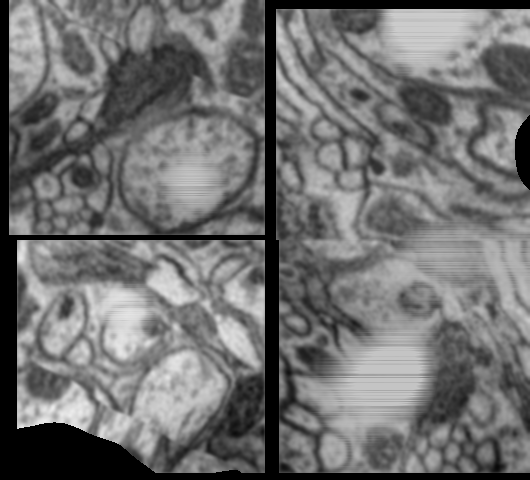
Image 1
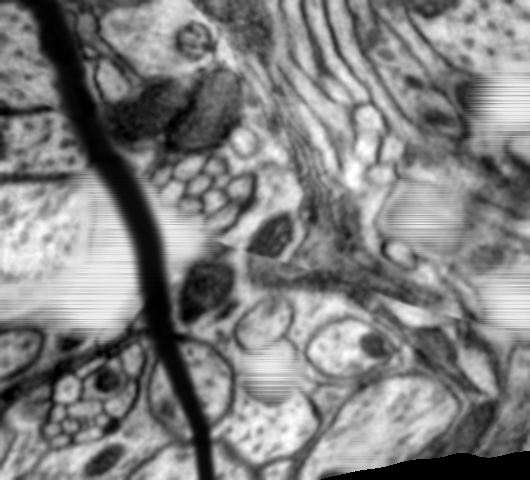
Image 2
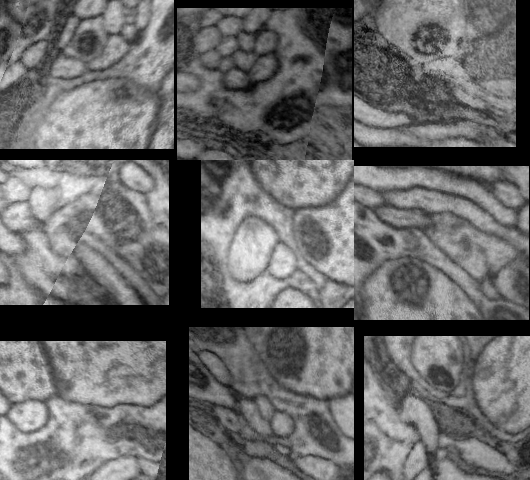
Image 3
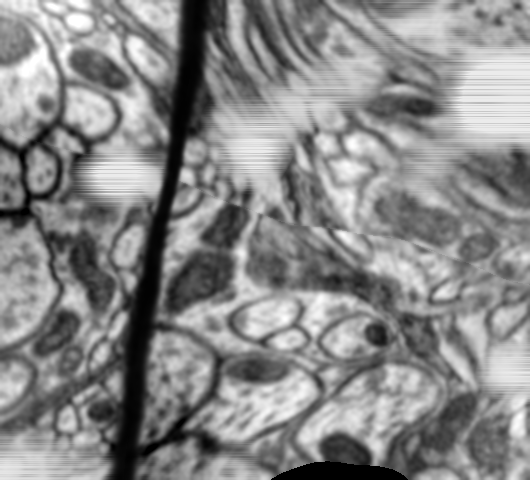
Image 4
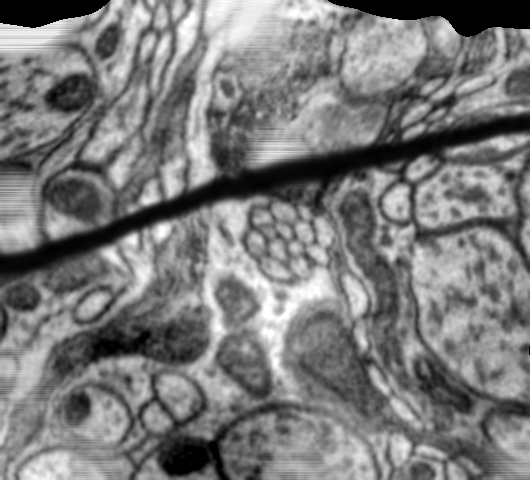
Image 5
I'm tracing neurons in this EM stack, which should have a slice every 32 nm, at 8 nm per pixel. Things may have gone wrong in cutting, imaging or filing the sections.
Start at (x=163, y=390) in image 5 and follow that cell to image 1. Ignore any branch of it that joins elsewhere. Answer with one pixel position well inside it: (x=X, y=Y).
(x=67, y=319)

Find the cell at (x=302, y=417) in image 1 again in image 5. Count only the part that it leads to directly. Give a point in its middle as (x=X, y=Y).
(x=422, y=166)

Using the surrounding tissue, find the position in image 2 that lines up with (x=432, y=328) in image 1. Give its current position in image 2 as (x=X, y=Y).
(x=202, y=68)

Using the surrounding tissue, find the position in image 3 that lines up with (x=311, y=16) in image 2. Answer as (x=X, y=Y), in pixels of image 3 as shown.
(x=430, y=174)

